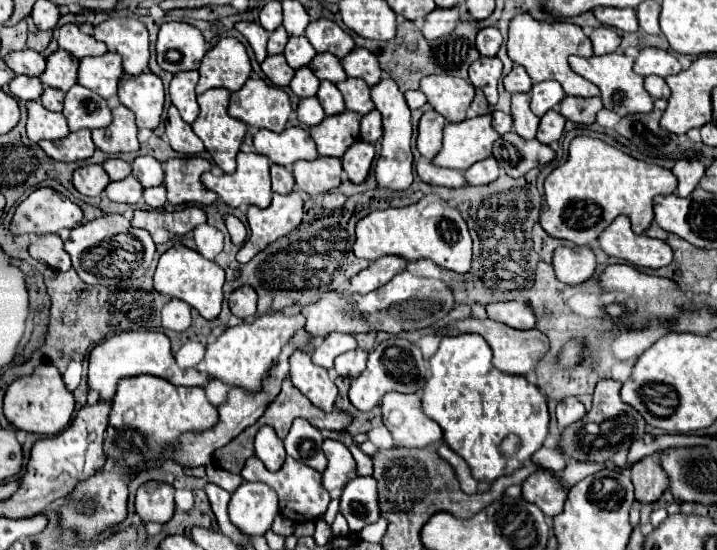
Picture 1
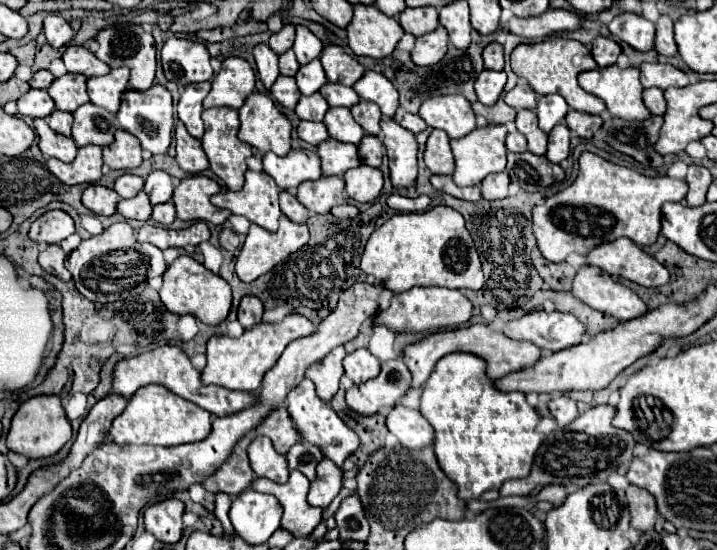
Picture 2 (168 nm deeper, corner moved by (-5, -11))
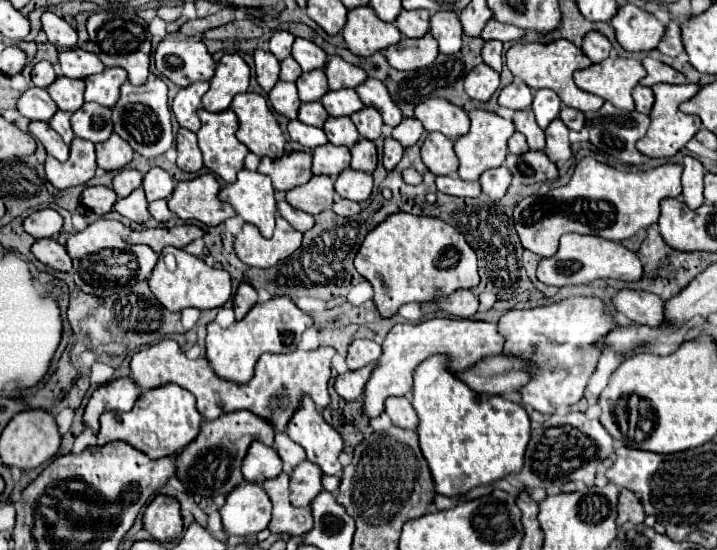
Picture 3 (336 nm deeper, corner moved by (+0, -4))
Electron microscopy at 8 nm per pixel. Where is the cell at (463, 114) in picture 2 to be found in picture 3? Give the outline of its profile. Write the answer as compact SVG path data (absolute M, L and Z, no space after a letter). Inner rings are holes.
M428 99L416 105L414 117L422 121L426 131L440 131L450 139L458 139L468 131L468 113L444 99Z

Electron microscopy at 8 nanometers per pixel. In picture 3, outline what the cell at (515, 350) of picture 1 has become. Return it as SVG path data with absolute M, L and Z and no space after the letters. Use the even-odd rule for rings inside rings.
M436 317L418 325L394 325L382 343L384 353L366 385L364 413L368 417L378 417L384 411L384 401L388 397L406 395L408 391L412 391L414 369L424 359L436 353L446 353L450 357L450 369L456 373L462 373L464 369L470 369L472 365L476 365L476 361L500 355L504 351L504 341L506 339L498 333L496 323L488 323L488 321Z

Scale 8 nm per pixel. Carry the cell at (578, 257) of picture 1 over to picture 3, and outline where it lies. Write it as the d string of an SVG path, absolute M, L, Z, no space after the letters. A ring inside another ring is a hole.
M616 289L612 295L612 305L620 315L638 325L656 327L664 321L664 301L640 289Z

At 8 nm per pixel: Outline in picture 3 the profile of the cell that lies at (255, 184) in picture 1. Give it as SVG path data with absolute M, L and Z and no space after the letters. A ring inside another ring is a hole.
M242 169L238 181L220 189L218 199L230 203L234 211L246 221L260 229L264 237L272 237L276 219L276 199L270 177Z

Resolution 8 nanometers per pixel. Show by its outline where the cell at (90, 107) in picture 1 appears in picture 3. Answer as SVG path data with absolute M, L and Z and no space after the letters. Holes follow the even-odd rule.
M84 103L72 113L74 135L92 143L100 143L112 133L112 111L98 103Z

